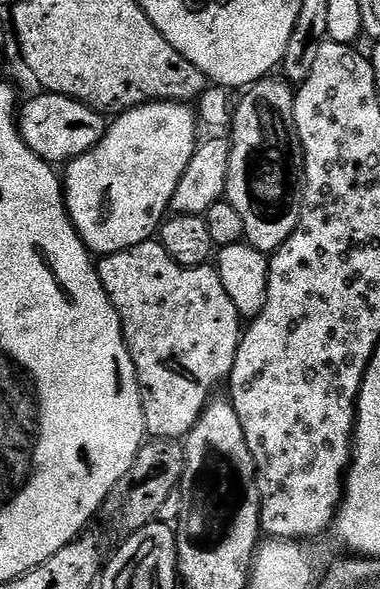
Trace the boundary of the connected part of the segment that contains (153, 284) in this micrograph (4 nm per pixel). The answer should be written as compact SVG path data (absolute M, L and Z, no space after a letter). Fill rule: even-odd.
M150 241L104 256L97 263L97 272L111 305L119 313L125 344L137 370L146 432L154 439L184 440L205 411L216 392L213 390L228 380L243 334L242 317L227 297L216 266L184 267L169 256L160 241Z

